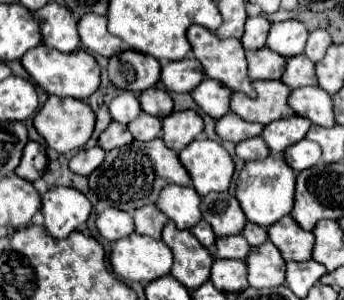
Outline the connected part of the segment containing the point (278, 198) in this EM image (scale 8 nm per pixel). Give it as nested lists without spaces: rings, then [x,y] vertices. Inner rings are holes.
[[[269,155],[259,161],[247,161],[235,183],[235,197],[241,203],[245,217],[261,227],[269,227],[283,215],[291,213],[293,195],[295,195],[295,173],[279,155]]]

